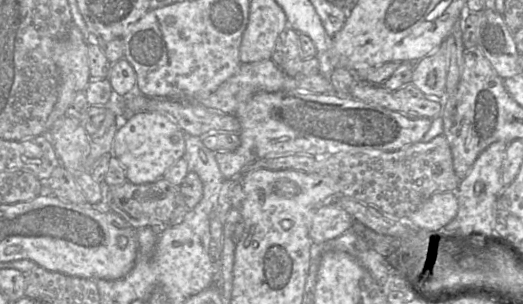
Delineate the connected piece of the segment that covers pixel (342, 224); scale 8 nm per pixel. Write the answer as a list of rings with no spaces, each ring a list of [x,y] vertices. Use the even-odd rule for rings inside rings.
[[[333,199],[316,210],[309,236],[313,245],[320,246],[347,232],[353,227],[354,222],[352,216],[337,205]]]

